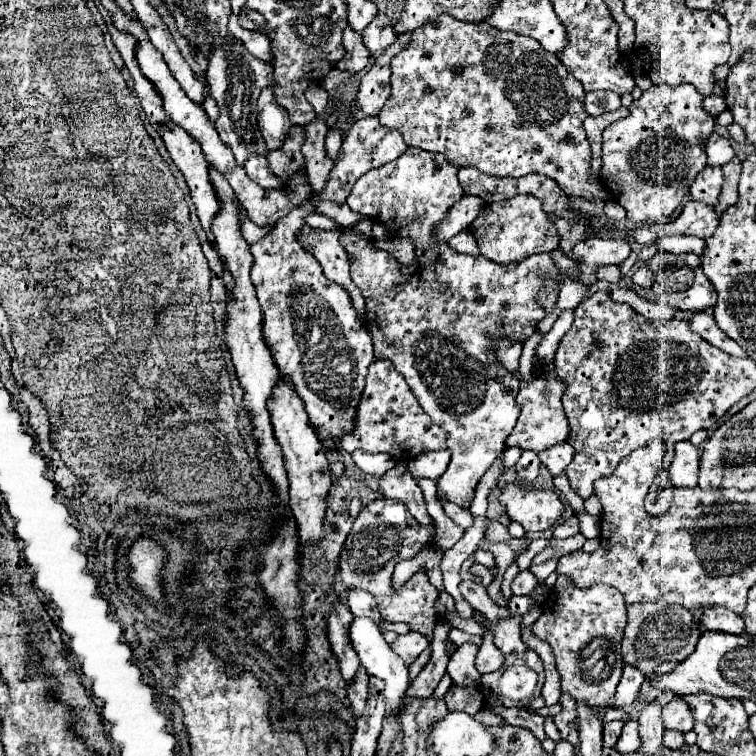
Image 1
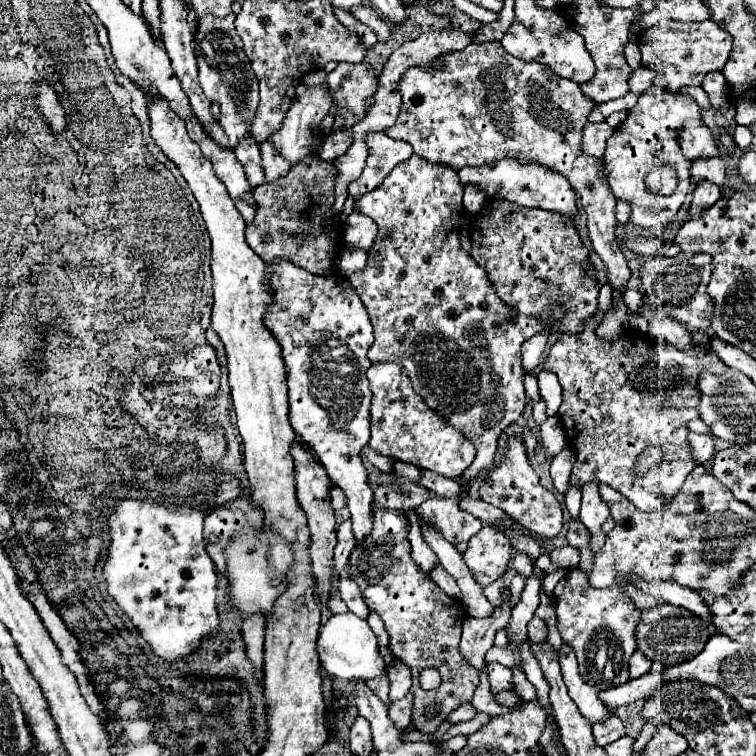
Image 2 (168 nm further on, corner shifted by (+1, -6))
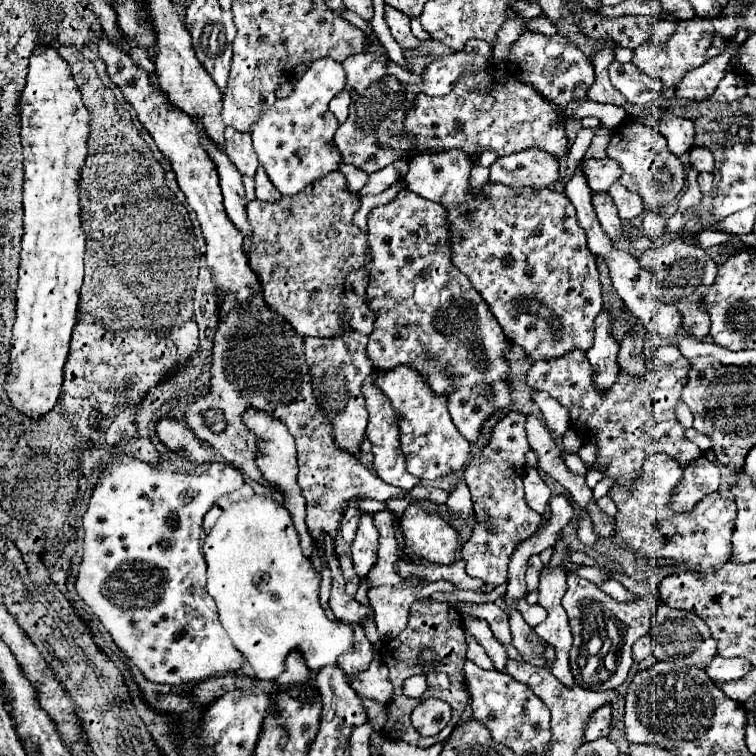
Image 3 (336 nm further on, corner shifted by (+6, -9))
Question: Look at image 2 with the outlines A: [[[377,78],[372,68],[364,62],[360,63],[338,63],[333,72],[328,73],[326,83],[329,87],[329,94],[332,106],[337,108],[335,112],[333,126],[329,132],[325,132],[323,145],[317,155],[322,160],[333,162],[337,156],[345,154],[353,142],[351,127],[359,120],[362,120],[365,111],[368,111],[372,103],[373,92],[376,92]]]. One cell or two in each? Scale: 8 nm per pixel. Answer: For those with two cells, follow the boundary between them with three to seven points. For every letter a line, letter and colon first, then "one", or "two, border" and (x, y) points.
A: one

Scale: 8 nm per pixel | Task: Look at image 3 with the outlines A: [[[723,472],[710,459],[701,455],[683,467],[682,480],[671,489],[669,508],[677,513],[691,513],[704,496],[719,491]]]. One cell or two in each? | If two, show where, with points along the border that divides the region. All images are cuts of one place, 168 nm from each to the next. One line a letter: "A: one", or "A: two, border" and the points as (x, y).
A: one

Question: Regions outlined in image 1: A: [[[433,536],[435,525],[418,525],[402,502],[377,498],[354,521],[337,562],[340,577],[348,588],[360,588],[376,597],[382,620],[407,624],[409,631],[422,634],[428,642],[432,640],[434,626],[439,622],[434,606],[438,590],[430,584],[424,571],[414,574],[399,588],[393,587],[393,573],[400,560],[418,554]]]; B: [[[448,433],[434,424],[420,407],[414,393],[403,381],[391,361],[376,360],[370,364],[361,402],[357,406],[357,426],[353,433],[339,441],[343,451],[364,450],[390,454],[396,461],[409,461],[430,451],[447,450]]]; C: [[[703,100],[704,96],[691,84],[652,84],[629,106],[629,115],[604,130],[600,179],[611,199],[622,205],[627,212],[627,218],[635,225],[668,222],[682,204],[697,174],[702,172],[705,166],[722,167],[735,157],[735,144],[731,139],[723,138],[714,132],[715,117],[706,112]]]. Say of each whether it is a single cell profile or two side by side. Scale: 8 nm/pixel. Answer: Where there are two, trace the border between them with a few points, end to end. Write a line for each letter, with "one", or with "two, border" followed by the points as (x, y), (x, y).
A: one
B: one
C: two, border (713, 130), (707, 136), (704, 144), (707, 164)

